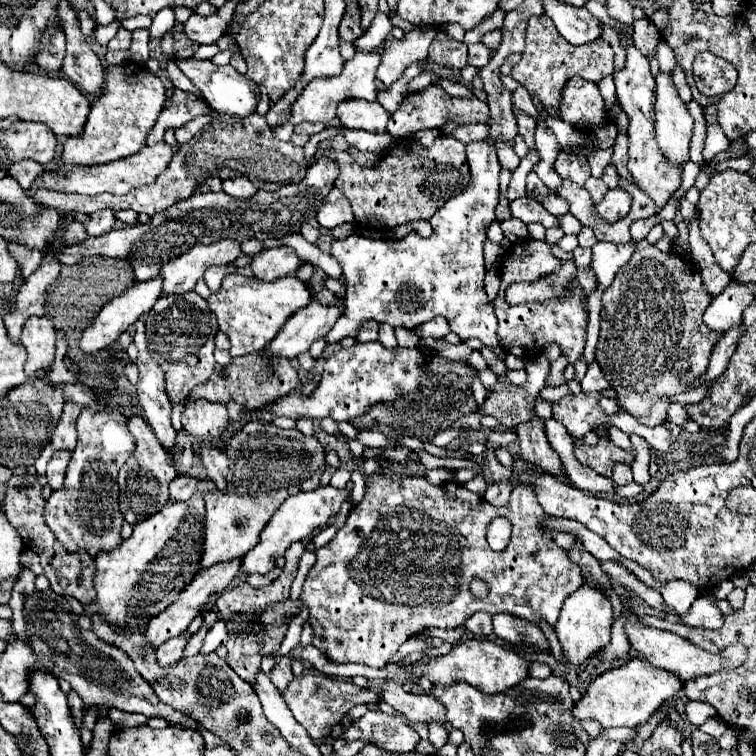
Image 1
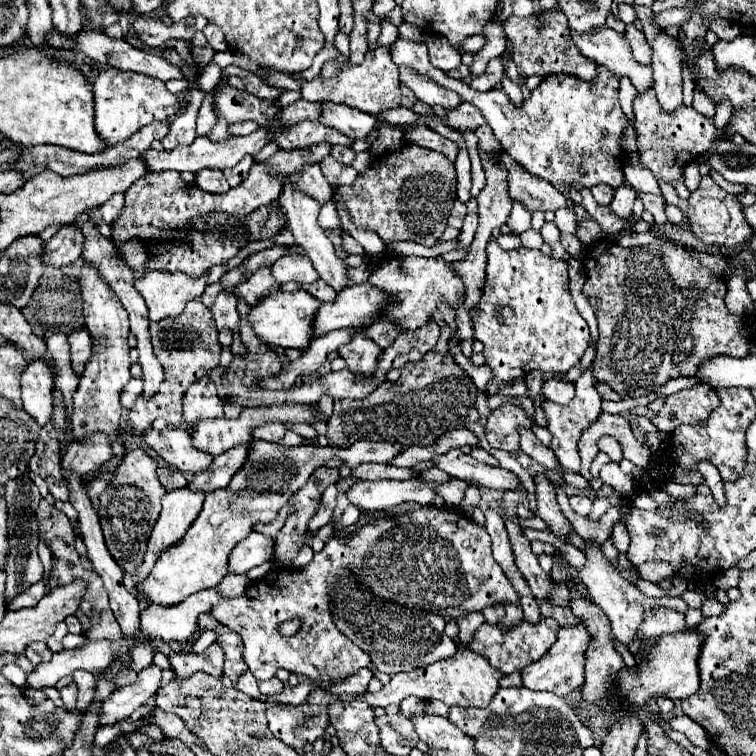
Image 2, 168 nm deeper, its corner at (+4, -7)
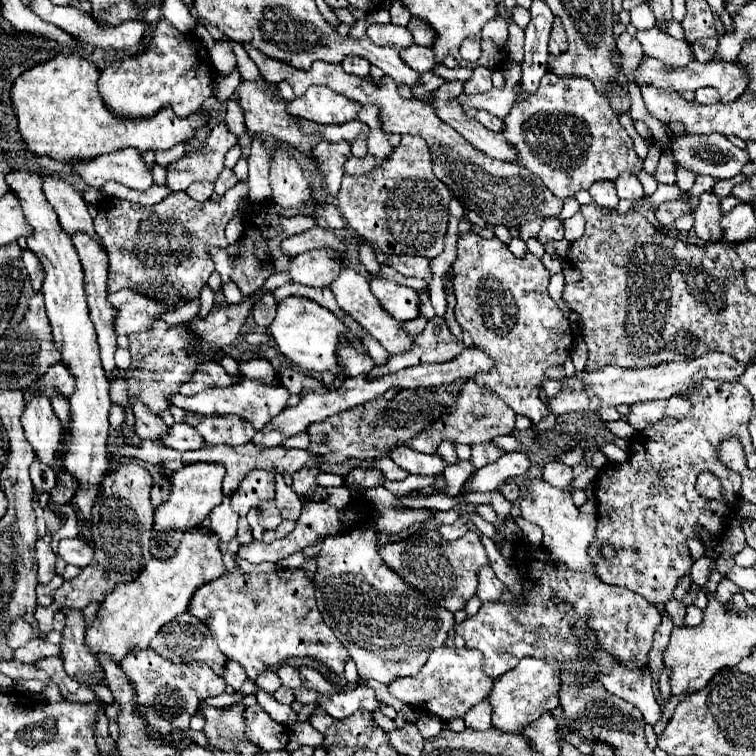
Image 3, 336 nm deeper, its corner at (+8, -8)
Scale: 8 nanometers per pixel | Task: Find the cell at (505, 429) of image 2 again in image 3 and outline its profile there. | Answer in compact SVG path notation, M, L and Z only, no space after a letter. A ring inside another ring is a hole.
M482 442L482 444L476 444L472 446L472 464L474 464L474 470L490 464L490 462L496 462L500 456L504 454L504 448L496 446L494 442Z

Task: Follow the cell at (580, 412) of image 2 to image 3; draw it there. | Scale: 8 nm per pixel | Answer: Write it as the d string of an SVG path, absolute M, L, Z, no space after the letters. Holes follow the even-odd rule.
M548 462L542 472L542 478L556 488L568 488L572 482L572 468L562 462Z

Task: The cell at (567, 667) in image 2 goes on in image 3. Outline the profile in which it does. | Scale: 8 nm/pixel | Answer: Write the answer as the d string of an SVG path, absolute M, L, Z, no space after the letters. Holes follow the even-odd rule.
M524 658L520 664L510 670L508 674L494 680L492 694L488 700L492 702L492 726L502 732L520 732L526 724L534 722L544 710L554 710L560 700L560 670L552 662L536 660L536 658Z

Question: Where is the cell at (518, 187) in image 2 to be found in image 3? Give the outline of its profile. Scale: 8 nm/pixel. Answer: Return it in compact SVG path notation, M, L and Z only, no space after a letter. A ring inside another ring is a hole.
M244 46L248 56L256 62L262 76L272 82L288 82L294 90L294 94L300 98L310 86L326 86L350 100L356 100L362 106L376 106L380 110L380 120L384 122L384 132L396 132L396 134L412 134L422 136L428 142L428 148L432 152L434 162L434 174L438 180L442 180L448 188L454 188L464 202L464 208L478 212L488 224L504 224L506 228L518 228L520 220L534 220L538 216L560 216L560 200L556 200L546 186L536 178L536 174L512 164L512 162L500 162L484 154L482 150L476 150L460 132L456 132L452 126L442 122L434 108L430 108L424 102L404 100L398 96L398 86L392 78L382 76L380 82L376 82L370 74L360 78L354 74L346 74L340 64L332 62L314 62L310 70L298 70L284 62L266 58L252 46Z

